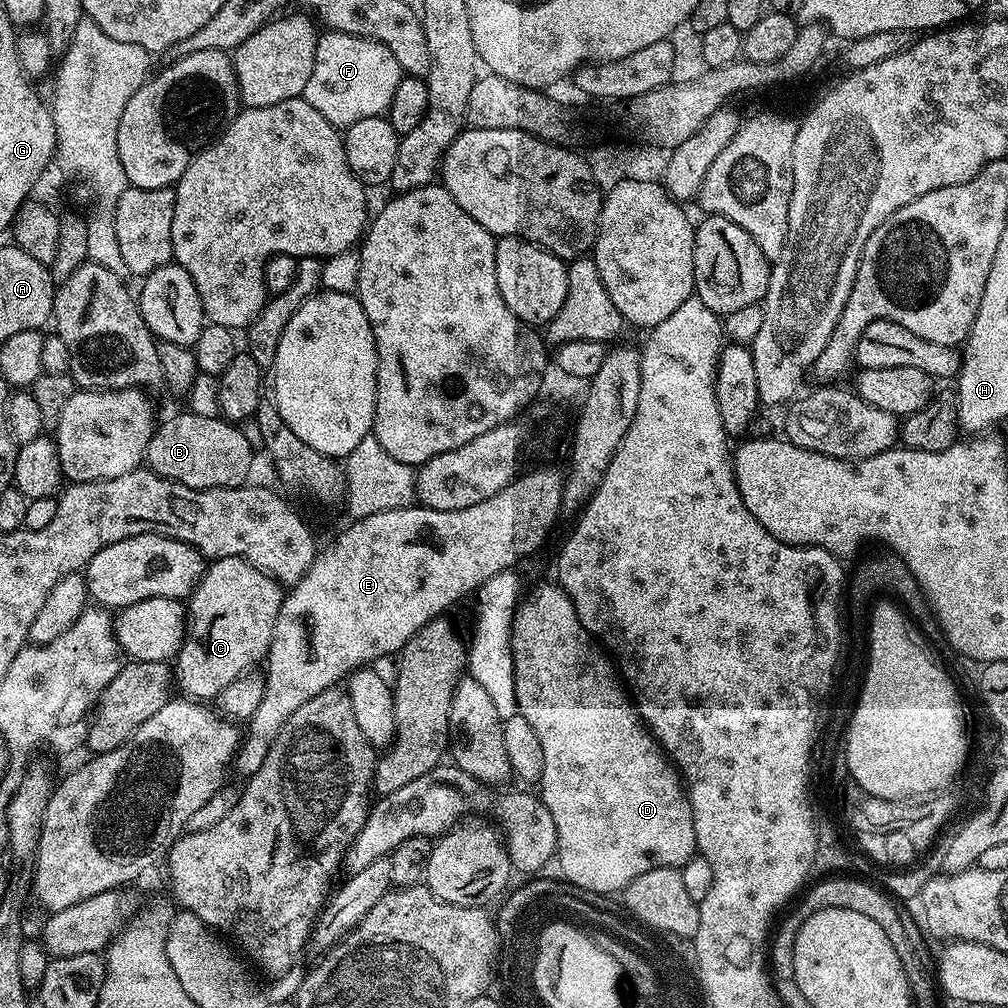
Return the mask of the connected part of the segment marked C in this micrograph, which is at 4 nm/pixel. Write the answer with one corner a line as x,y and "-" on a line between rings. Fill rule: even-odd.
231,556
230,558
222,558
221,560
213,560
205,567
204,575
200,577
199,582
196,583
196,588
193,590
190,599
186,604
186,635
184,637
184,645
180,647
180,651
176,653
174,657
174,680
178,685
181,693
187,694
189,697
195,698
201,702
208,702
212,699
219,697
222,690
226,690
226,686
230,686
230,682
234,682
234,678
238,678
244,672
255,669
256,664
265,659
268,655
268,647
272,641
272,635
274,634
274,622
278,622
278,610
282,610
282,602
286,595
285,589
282,587
279,580
276,580
273,576
262,571
260,568
255,568
250,562
246,562
240,556

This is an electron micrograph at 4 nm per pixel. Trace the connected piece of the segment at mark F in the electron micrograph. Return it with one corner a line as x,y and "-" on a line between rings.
328,30
317,39
314,70
310,70
310,82
306,82
302,98
326,122
338,130
347,130
354,122
362,122
362,118
387,113
401,75
398,58
386,46
376,40

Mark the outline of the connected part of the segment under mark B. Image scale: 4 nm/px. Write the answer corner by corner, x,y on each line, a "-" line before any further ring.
191,410
172,416
152,433
146,453
147,467
191,488
239,488
249,483
254,451
241,429
220,416
202,417

